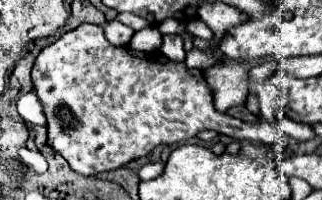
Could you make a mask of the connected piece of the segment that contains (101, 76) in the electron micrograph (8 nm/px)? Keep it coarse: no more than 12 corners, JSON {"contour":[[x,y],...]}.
{"contour":[[80,25],[32,81],[48,145],[98,175],[200,131],[272,145],[216,111],[200,69]]}

